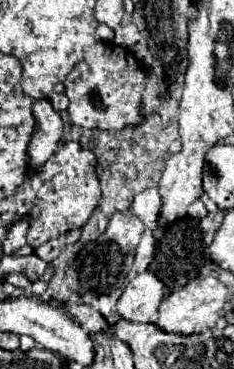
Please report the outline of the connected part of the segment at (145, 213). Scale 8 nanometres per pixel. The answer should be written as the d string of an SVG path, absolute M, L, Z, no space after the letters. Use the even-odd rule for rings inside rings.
M148 187L142 193L138 193L134 197L132 203L132 213L146 225L150 227L152 223L156 223L160 219L160 207L162 207L162 199L160 199L160 191L158 187Z

